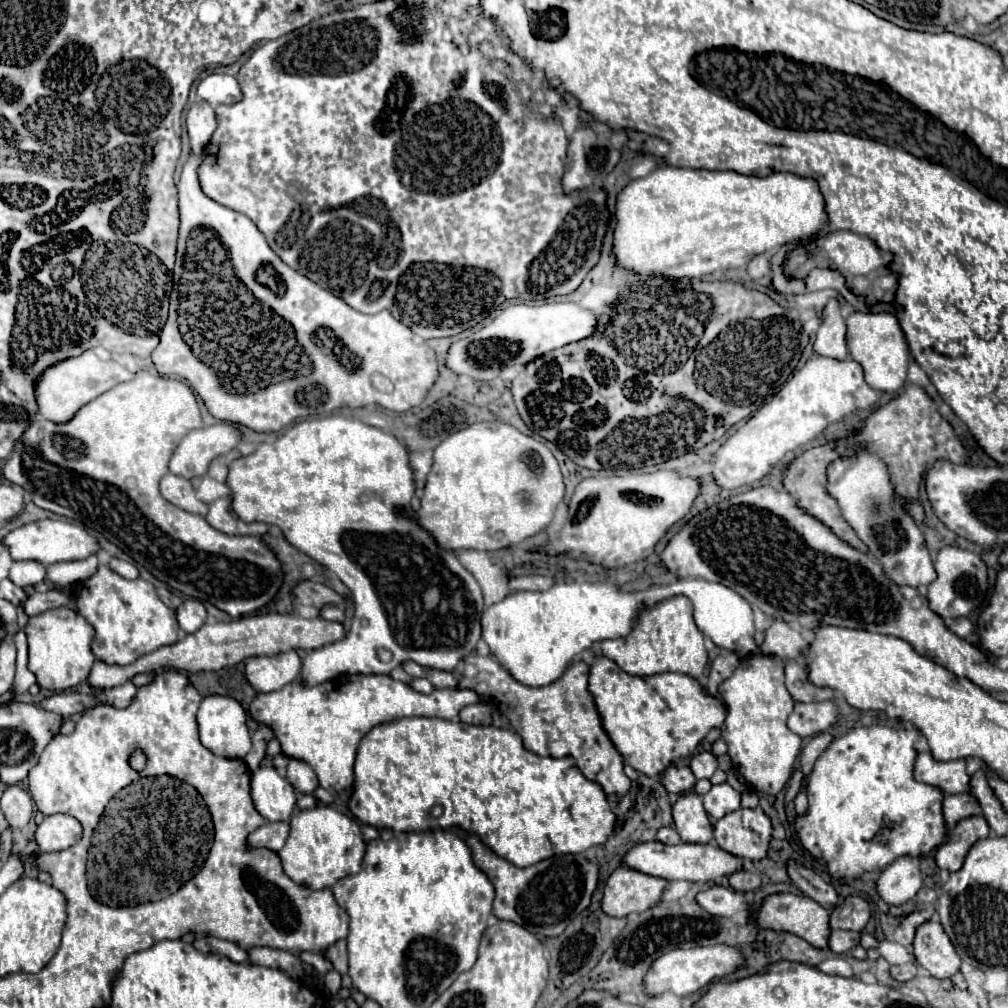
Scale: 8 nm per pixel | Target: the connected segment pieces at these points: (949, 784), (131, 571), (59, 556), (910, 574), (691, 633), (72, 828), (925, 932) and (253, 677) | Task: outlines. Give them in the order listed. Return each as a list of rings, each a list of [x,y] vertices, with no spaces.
[[[922,752],[916,758],[914,778],[938,786],[946,794],[970,792],[970,774],[966,772],[966,760],[940,762],[930,752]]]
[[[112,558],[110,564],[108,564],[110,570],[114,570],[116,574],[120,574],[122,578],[128,578],[128,580],[136,580],[138,578],[138,570],[134,564],[130,562],[124,562],[124,560],[118,560],[118,558]]]
[[[38,520],[24,524],[6,534],[2,542],[8,548],[12,560],[36,560],[44,566],[66,560],[82,560],[98,550],[98,542],[84,528],[66,520]]]
[[[860,452],[856,458],[838,458],[828,466],[828,492],[838,500],[844,520],[854,528],[858,538],[870,548],[870,554],[898,586],[916,588],[934,582],[936,572],[924,536],[912,516],[906,514],[904,502],[894,496],[882,460],[868,452]]]
[[[674,596],[664,602],[658,602],[654,608],[642,610],[634,630],[624,638],[604,640],[602,652],[606,658],[614,660],[624,672],[632,676],[680,672],[700,678],[708,664],[704,636],[692,618],[692,602],[686,596]]]
[[[52,814],[36,828],[36,842],[42,852],[58,852],[80,840],[82,826],[68,814]]]
[[[924,922],[914,938],[916,962],[934,978],[950,978],[960,970],[960,956],[940,922]]]
[[[294,650],[278,656],[256,656],[246,660],[246,680],[260,694],[274,692],[294,682],[300,674],[300,668],[300,656]]]

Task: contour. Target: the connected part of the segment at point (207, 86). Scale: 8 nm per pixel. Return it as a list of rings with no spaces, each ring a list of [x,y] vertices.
[[[208,74],[206,78],[200,80],[196,94],[212,106],[234,104],[234,102],[242,100],[238,80],[228,74]]]

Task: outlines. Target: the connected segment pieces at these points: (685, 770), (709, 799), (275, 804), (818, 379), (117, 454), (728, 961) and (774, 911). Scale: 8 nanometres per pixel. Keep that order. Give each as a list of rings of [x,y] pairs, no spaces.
[[[670,766],[664,772],[664,786],[670,794],[686,794],[694,788],[694,784],[696,784],[696,778],[688,766],[682,766],[682,768]]]
[[[724,782],[724,784],[712,786],[712,790],[708,794],[704,794],[704,808],[712,818],[718,820],[718,818],[738,810],[740,798],[742,798],[742,794]]]
[[[260,766],[252,772],[250,786],[254,806],[268,822],[290,820],[296,806],[296,790],[274,766]]]
[[[812,356],[784,386],[778,394],[774,394],[728,442],[714,454],[712,458],[712,474],[716,482],[722,488],[740,488],[742,484],[752,484],[756,480],[762,480],[770,468],[780,462],[788,452],[798,450],[800,446],[814,440],[826,426],[842,420],[846,414],[852,414],[856,410],[866,410],[878,400],[878,394],[874,388],[870,388],[864,380],[862,366],[852,360],[836,360],[826,356]]]
[[[142,370],[134,380],[122,382],[96,400],[84,404],[74,418],[64,424],[46,418],[32,420],[26,432],[18,438],[2,470],[4,478],[20,486],[38,508],[72,518],[84,528],[100,532],[106,540],[116,544],[122,552],[132,556],[140,566],[174,590],[210,602],[238,618],[256,612],[276,596],[282,584],[280,562],[260,542],[260,538],[228,536],[218,532],[202,516],[174,508],[174,504],[166,502],[158,492],[158,484],[168,472],[168,462],[176,444],[186,432],[202,426],[196,396],[184,382]]]
[[[716,944],[716,946],[696,946],[696,948],[676,948],[660,958],[656,958],[650,966],[650,970],[644,976],[644,992],[648,996],[656,996],[662,992],[672,992],[676,996],[688,996],[704,988],[716,978],[722,978],[724,974],[736,970],[742,964],[742,954],[726,944]]]
[[[774,894],[768,896],[762,904],[762,908],[756,914],[756,922],[762,928],[772,928],[772,930],[784,930],[790,934],[796,934],[804,938],[808,944],[814,948],[826,950],[828,948],[828,938],[830,938],[830,924],[828,924],[828,912],[814,900],[806,896],[796,896],[796,894]]]

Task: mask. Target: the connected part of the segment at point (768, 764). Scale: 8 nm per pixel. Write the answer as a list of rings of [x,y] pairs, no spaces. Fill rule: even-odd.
[[[754,654],[744,658],[736,672],[718,688],[728,706],[728,716],[720,730],[728,744],[732,766],[752,790],[770,796],[776,796],[786,786],[802,744],[802,740],[786,726],[794,700],[784,686],[784,666],[786,662],[778,656]]]

